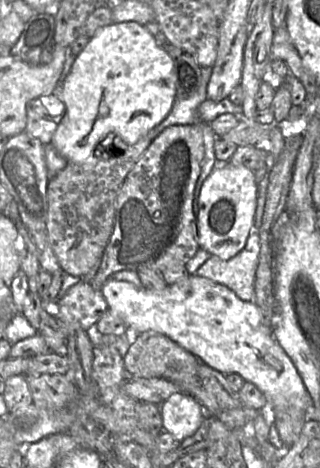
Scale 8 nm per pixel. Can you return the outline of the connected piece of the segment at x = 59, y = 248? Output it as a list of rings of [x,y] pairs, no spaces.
[[[162,122],[151,129],[137,143],[129,146],[120,153],[101,153],[101,149],[106,145],[103,144],[93,160],[88,160],[85,163],[68,162],[62,171],[49,180],[47,231],[51,247],[65,273],[80,277],[82,280],[88,282],[94,276],[114,230],[118,194],[128,174],[134,168],[142,154],[151,142],[164,130],[161,129],[161,124]]]

